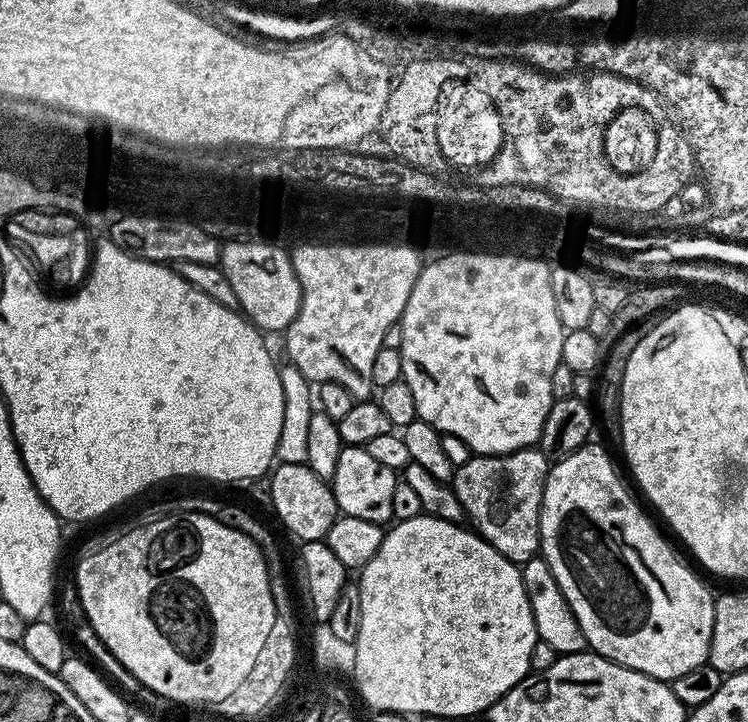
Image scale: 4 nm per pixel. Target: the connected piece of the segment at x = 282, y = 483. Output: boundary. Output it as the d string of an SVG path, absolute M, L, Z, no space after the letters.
M277 463L271 469L271 476L268 492L272 495L272 508L277 518L297 536L297 541L324 540L338 515L331 483L319 477L307 464Z

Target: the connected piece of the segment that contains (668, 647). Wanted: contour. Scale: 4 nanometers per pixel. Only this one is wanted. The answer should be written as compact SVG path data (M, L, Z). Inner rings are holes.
M595 442L583 444L548 469L540 511L540 552L554 578L558 578L558 586L562 586L562 594L566 594L566 602L570 602L591 651L671 682L708 663L716 602L714 592L676 557L637 500L620 481L607 450Z

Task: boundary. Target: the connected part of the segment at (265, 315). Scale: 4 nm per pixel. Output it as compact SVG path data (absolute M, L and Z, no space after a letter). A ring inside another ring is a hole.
M231 239L221 247L220 269L230 278L234 294L238 294L240 312L265 333L283 333L294 322L300 309L302 290L298 274L294 274L291 255L279 244L261 247L259 244L235 244Z

